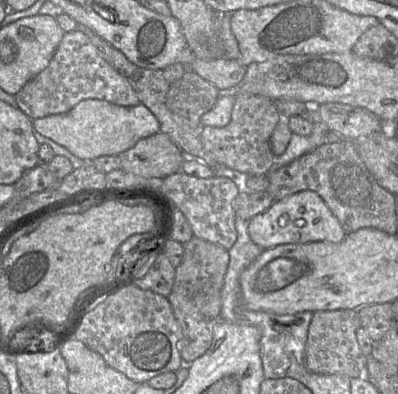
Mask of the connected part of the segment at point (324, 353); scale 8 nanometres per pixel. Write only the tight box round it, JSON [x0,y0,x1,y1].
[305,310,367,378]

